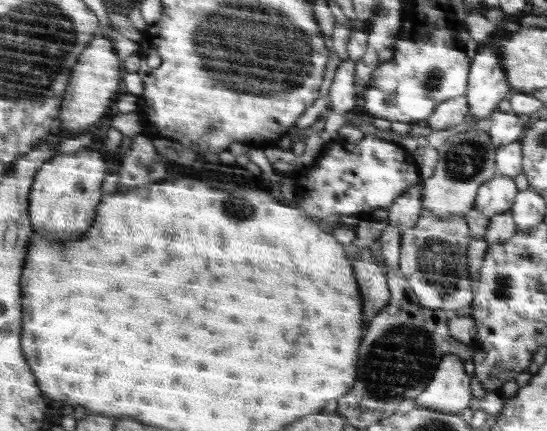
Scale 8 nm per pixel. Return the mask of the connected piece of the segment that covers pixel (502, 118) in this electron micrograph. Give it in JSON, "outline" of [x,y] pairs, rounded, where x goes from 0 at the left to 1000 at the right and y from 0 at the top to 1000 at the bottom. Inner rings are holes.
{"outline":[[[909,251],[892,278],[892,304],[907,343],[949,325],[956,313],[962,288],[949,276],[949,265],[929,258],[918,260]]]}

